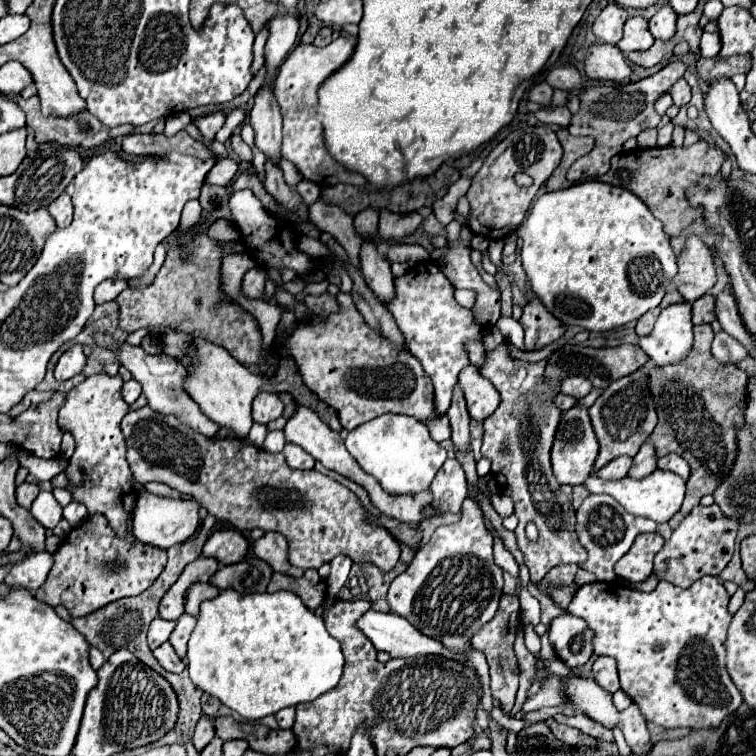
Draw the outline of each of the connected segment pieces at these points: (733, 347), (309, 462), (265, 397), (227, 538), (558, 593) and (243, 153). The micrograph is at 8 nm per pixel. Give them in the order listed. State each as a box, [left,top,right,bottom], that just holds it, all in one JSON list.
[[713,332,747,364],[283,444,315,470],[253,392,285,424],[203,528,249,564],[549,584,575,608],[229,134,251,162]]

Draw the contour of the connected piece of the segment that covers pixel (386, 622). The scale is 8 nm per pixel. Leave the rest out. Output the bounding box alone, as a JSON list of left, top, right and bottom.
[357,610,465,662]

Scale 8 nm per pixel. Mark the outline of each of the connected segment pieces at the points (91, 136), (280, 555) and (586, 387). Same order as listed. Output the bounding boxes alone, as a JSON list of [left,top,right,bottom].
[[17,96,135,148],[253,532,305,576],[561,376,591,400]]

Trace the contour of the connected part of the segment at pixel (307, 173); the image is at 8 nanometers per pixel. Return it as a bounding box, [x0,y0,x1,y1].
[275,36,365,188]

